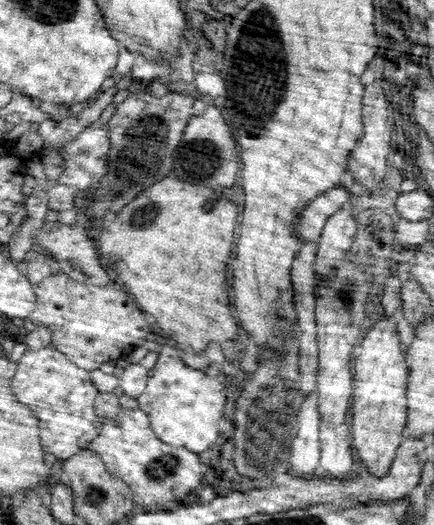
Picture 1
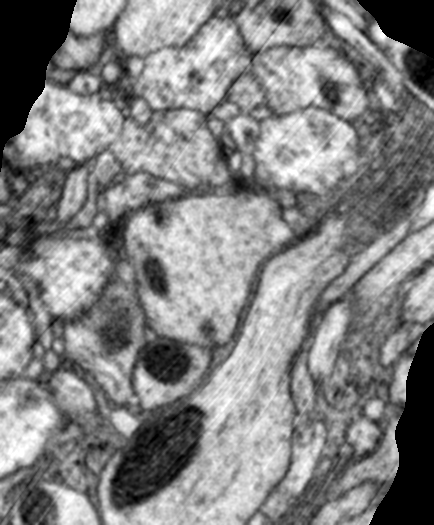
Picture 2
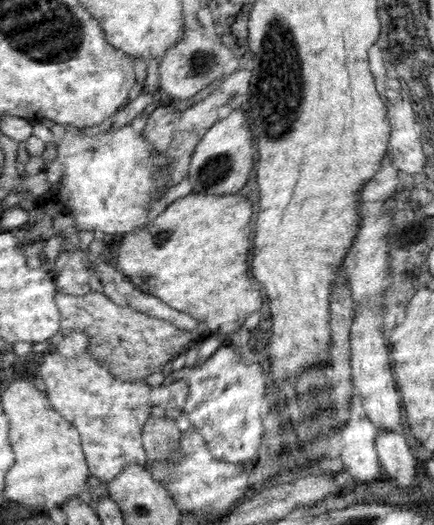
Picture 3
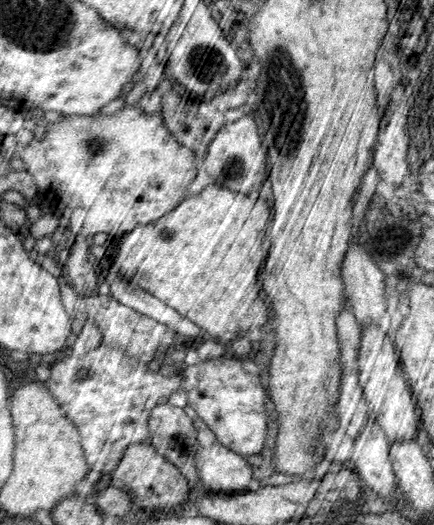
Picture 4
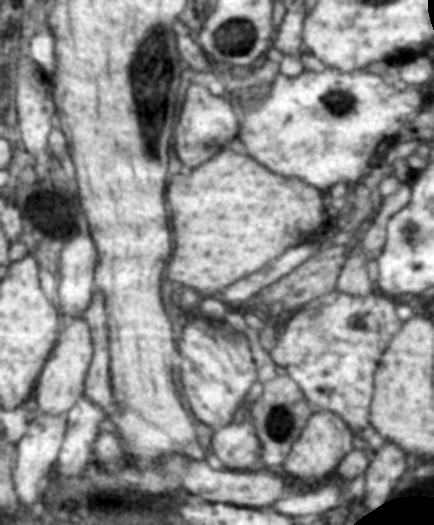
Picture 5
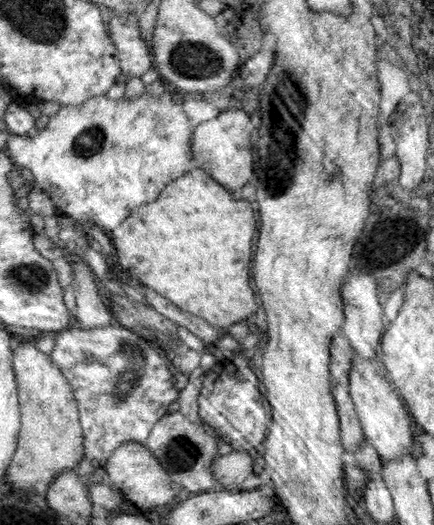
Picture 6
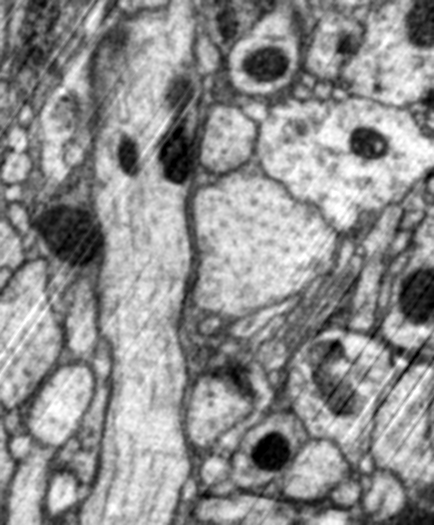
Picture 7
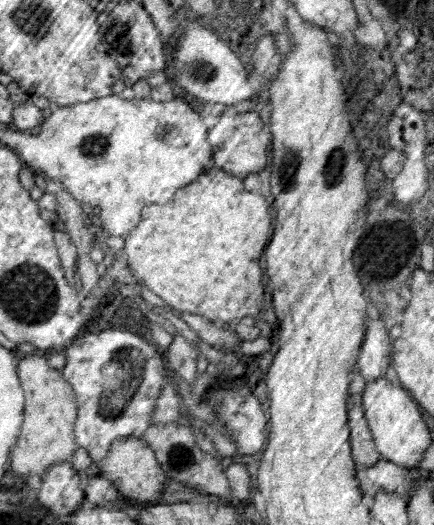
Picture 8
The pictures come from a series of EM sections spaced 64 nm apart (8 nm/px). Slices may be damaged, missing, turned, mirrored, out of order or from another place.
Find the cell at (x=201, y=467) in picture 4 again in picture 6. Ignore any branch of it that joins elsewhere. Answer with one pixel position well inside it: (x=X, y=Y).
(x=234, y=469)

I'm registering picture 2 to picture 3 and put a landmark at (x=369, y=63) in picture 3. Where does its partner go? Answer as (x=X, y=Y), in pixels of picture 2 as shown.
(x=250, y=517)

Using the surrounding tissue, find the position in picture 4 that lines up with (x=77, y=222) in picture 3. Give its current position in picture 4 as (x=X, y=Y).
(x=76, y=222)

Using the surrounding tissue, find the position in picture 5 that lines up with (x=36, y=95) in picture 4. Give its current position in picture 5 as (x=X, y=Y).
(x=389, y=47)

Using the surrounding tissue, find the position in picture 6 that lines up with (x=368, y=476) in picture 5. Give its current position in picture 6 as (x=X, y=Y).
(x=92, y=513)

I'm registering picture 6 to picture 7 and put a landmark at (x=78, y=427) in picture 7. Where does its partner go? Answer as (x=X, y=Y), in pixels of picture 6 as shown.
(x=368, y=443)

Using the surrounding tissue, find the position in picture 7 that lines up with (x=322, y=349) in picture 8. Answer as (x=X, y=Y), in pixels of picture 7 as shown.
(x=132, y=338)

